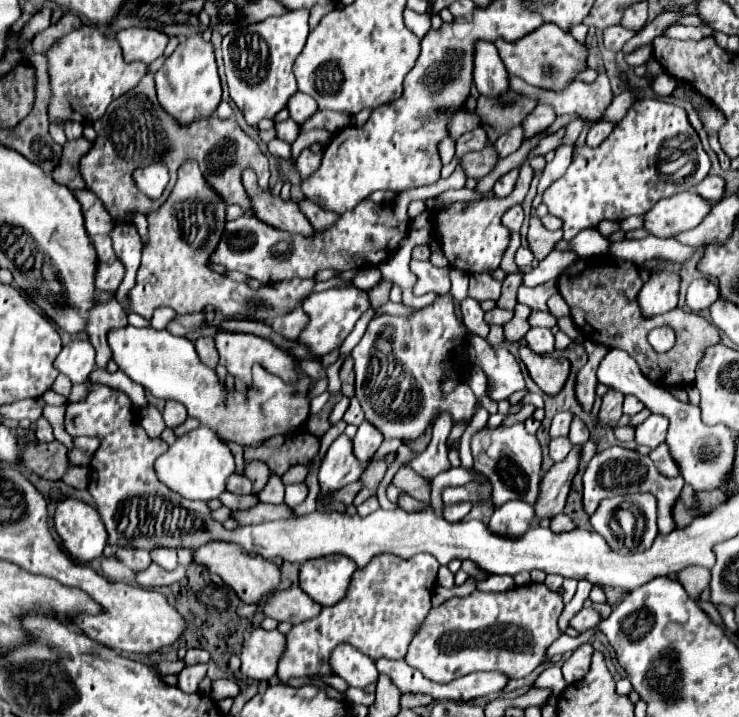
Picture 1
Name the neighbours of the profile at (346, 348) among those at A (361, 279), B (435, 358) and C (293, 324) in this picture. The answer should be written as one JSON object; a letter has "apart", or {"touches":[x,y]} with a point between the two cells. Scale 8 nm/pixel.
{"A":"apart","B":{"touches":[362,336]},"C":"apart"}

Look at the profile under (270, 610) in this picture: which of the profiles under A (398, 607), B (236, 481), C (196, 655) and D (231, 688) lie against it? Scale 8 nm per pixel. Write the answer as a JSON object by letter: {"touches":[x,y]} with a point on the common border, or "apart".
{"A":{"touches":[308,619]},"B":"apart","C":"apart","D":"apart"}

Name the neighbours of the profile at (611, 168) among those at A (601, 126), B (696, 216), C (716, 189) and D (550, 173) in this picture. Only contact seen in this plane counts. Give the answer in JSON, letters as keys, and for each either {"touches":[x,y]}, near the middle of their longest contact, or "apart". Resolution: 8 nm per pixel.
{"A":{"touches":[603,140]},"B":{"touches":[665,198]},"C":{"touches":[699,182]},"D":{"touches":[563,174]}}

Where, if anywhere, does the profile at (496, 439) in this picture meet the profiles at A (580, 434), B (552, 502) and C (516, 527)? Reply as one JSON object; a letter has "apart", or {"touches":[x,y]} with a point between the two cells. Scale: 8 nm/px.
{"A":"apart","B":{"touches":[538,489]},"C":{"touches":[515,499]}}

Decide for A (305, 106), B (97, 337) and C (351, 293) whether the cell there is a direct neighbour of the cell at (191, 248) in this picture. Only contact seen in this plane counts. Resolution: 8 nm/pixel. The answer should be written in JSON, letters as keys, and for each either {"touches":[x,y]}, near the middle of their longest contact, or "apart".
{"A":"apart","B":{"touches":[123,309]},"C":{"touches":[305,297]}}

